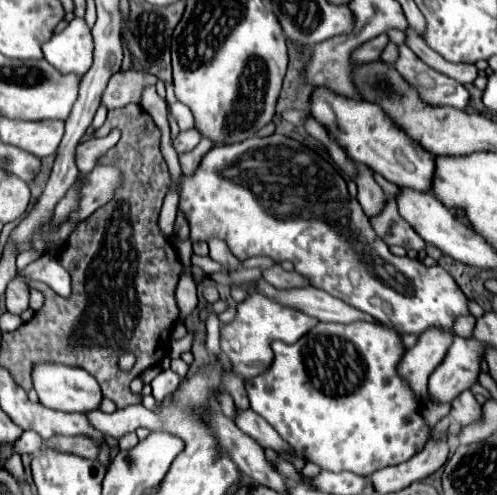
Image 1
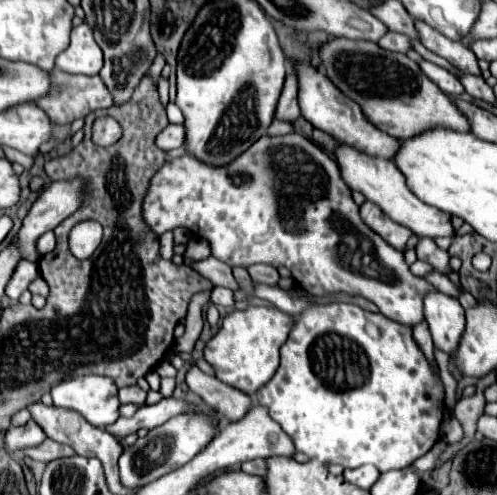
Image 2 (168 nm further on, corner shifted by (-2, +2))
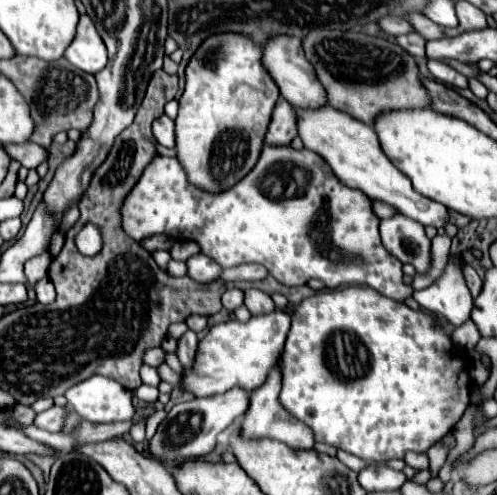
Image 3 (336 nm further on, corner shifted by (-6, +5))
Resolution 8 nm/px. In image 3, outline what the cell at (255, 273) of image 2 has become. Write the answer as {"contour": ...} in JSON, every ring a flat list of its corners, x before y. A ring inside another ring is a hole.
{"contour":[[237,265,231,269,225,269,221,279,225,281,263,281,269,275,269,271,263,265]]}

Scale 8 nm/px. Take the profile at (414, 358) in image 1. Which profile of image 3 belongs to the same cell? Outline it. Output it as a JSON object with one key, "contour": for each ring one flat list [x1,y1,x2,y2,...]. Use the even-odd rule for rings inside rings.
{"contour":[[445,267,445,273,427,289,415,291,413,299,427,309,429,313,443,315,453,327,469,321,469,313,473,309,473,297,463,283,463,275,459,275,459,267]]}

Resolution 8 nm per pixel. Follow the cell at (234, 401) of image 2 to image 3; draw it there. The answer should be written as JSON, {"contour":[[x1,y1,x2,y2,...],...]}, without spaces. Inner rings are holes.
{"contour":[[187,331,179,339,179,347,177,347,177,357,181,359,183,367,189,369,195,363,195,351,197,351,197,335,193,331]]}

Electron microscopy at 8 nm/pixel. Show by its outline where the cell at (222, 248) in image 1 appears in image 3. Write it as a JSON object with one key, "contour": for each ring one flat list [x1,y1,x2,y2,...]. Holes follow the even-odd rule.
{"contour":[[251,287,251,289,245,291,245,305,247,305,247,309,251,311,251,315,271,313,271,311,275,309,271,297,269,297,265,291,255,289,255,287]]}

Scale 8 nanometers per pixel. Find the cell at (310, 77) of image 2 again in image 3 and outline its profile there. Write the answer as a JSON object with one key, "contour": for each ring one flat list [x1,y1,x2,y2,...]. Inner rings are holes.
{"contour":[[275,37,271,39,265,49,263,49,263,65,267,71,271,71,271,77,279,85,281,95,299,109,319,109,327,105,327,93,321,85,321,81,315,75,313,65,307,61,303,53,303,43,301,39,291,39,291,37]]}

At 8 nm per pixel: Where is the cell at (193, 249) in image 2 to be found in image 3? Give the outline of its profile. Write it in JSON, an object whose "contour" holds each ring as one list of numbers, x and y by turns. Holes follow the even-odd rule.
{"contour":[[175,241,173,247,169,249,171,257,177,261,187,261,189,257,193,257,195,253,199,253,199,245,195,241]]}

